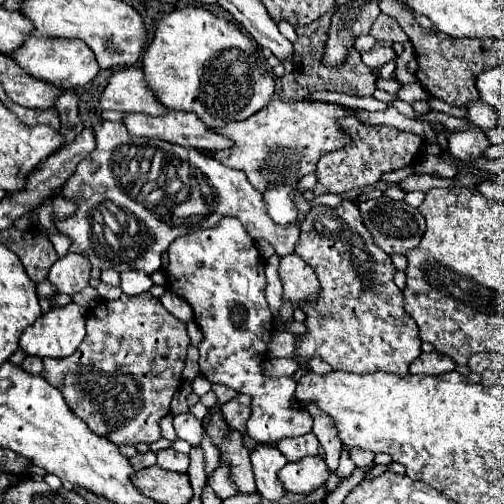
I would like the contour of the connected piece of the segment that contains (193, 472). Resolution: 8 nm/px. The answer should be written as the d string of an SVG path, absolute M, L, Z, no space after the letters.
M192 448L190 450L190 470L188 470L188 476L190 476L190 484L194 488L194 494L200 494L202 488L206 486L206 474L204 474L204 460L202 460L202 450L200 448Z

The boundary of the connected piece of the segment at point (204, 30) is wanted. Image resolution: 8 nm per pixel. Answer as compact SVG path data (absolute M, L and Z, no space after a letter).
M198 6L178 8L158 22L154 38L142 56L142 72L150 92L158 96L166 108L194 112L208 128L222 128L230 122L250 118L262 110L274 94L274 78L268 72L264 56L260 54L260 46L228 20Z

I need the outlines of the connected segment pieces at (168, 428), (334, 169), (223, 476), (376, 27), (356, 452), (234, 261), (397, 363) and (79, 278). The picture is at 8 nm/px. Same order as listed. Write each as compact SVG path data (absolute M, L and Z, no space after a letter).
M170 413L162 418L159 422L161 435L170 441L175 441L177 436L173 427L173 415Z
M354 116L342 118L342 126L350 130L350 138L354 138L354 142L350 142L350 146L344 146L342 150L334 150L322 156L316 170L318 182L322 182L322 186L332 194L360 190L366 184L378 182L382 174L404 168L404 166L412 166L420 160L424 140L418 138L418 134L414 132L404 132L390 126L368 126L356 120Z
M220 464L220 466L216 468L216 472L214 472L212 478L208 480L208 484L212 486L212 490L216 492L216 496L218 496L220 500L226 500L226 498L238 494L238 488L236 488L236 486L230 482L230 478L228 478L228 466L224 466L224 464Z
M380 14L376 18L376 22L372 24L372 30L370 30L370 36L374 36L378 42L406 42L408 36L406 32L398 26L398 22L394 22L394 18L386 16L386 14Z
M348 448L350 452L350 458L354 460L356 466L368 466L374 462L374 452L370 450L364 450L364 448Z
M222 220L214 228L196 230L192 234L176 238L168 248L170 264L164 270L172 290L190 302L194 310L194 322L202 330L200 350L200 372L212 384L224 384L234 388L238 394L246 394L252 398L250 402L250 418L246 422L246 434L260 442L260 444L274 444L282 438L294 436L294 390L296 382L292 378L270 378L264 374L264 360L266 360L266 344L270 340L274 322L272 310L264 298L266 278L264 278L264 258L260 256L254 240L248 236L240 220Z
M342 200L336 208L314 206L302 220L300 230L296 254L314 268L322 292L316 304L306 304L308 334L296 336L300 370L294 374L294 380L308 372L302 362L314 356L342 372L368 374L382 370L406 376L410 362L422 354L422 340L418 338L416 322L404 310L402 290L394 284L396 268L390 256L372 242L370 232L362 224L358 204Z
M66 254L58 258L50 268L48 280L62 292L62 294L76 294L88 286L90 280L90 262L80 254Z

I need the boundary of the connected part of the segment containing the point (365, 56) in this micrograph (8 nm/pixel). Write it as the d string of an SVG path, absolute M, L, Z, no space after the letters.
M374 44L372 50L368 52L362 52L362 62L370 68L382 68L390 58L394 56L394 50L388 48L388 46L382 46L382 44Z

